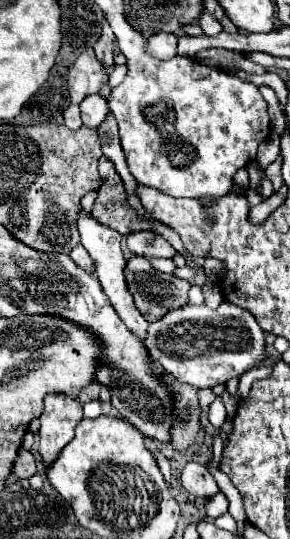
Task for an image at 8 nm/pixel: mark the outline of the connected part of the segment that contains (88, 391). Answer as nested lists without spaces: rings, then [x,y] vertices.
[[[92,382],[92,386],[84,386],[82,390],[80,390],[80,394],[78,394],[78,400],[84,404],[84,402],[90,402],[90,400],[98,400],[98,390],[100,390],[100,384],[96,384],[96,382]]]

